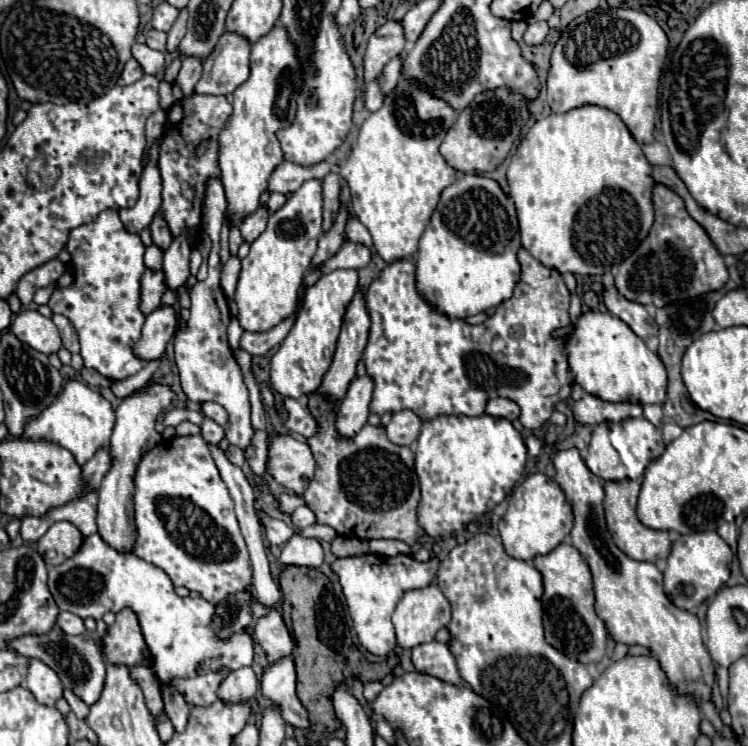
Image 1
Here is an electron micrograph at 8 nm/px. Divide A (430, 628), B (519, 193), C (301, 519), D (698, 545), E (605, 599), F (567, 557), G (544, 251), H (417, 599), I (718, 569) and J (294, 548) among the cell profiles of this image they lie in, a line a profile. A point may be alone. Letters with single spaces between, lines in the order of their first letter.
A H
B G
C
D I
E
F
J

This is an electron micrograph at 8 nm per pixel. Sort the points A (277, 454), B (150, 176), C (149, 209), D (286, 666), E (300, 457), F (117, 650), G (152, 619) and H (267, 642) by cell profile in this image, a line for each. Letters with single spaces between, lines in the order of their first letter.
A E
B C
D
F
G
H

